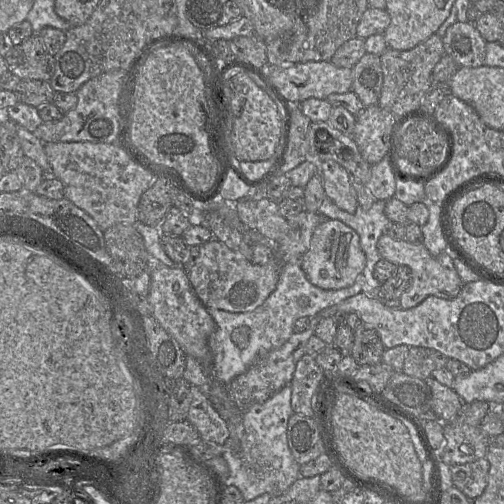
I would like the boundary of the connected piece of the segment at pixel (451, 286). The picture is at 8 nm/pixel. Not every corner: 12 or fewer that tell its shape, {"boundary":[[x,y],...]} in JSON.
{"boundary":[[379,238],[382,259],[411,270],[399,298],[413,308],[428,296],[454,299],[463,283],[447,251]]}

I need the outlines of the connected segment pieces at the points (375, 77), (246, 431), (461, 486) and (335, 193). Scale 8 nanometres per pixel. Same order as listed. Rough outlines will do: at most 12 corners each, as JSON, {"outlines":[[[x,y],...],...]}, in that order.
{"outlines":[[[366,53],[352,68],[351,91],[364,107],[378,105],[380,56]],[[287,384],[242,411],[222,446],[245,501],[283,494],[300,465]],[[489,462],[452,465],[453,486],[474,500],[487,486]],[[333,160],[318,162],[325,194],[356,212],[352,176]]]}

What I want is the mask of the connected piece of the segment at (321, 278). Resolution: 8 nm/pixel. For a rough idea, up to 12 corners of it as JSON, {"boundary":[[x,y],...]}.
{"boundary":[[336,219],[315,228],[301,267],[325,290],[351,286],[366,256]]}

